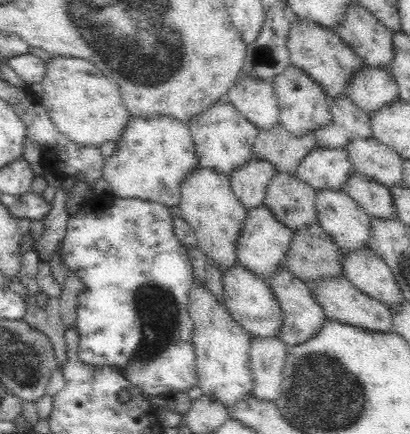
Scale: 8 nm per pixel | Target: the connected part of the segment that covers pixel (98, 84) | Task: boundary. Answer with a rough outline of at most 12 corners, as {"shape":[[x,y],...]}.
{"shape":[[52,56],[40,101],[80,147],[122,138],[131,114],[90,62]]}

